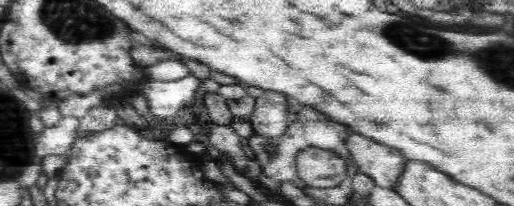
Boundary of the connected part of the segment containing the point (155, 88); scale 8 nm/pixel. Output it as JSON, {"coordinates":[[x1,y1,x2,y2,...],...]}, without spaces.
{"coordinates":[[191,75,174,81,148,78,141,87,147,108,163,123,170,123,174,117,181,115,183,106,193,101,197,89,199,80]]}

